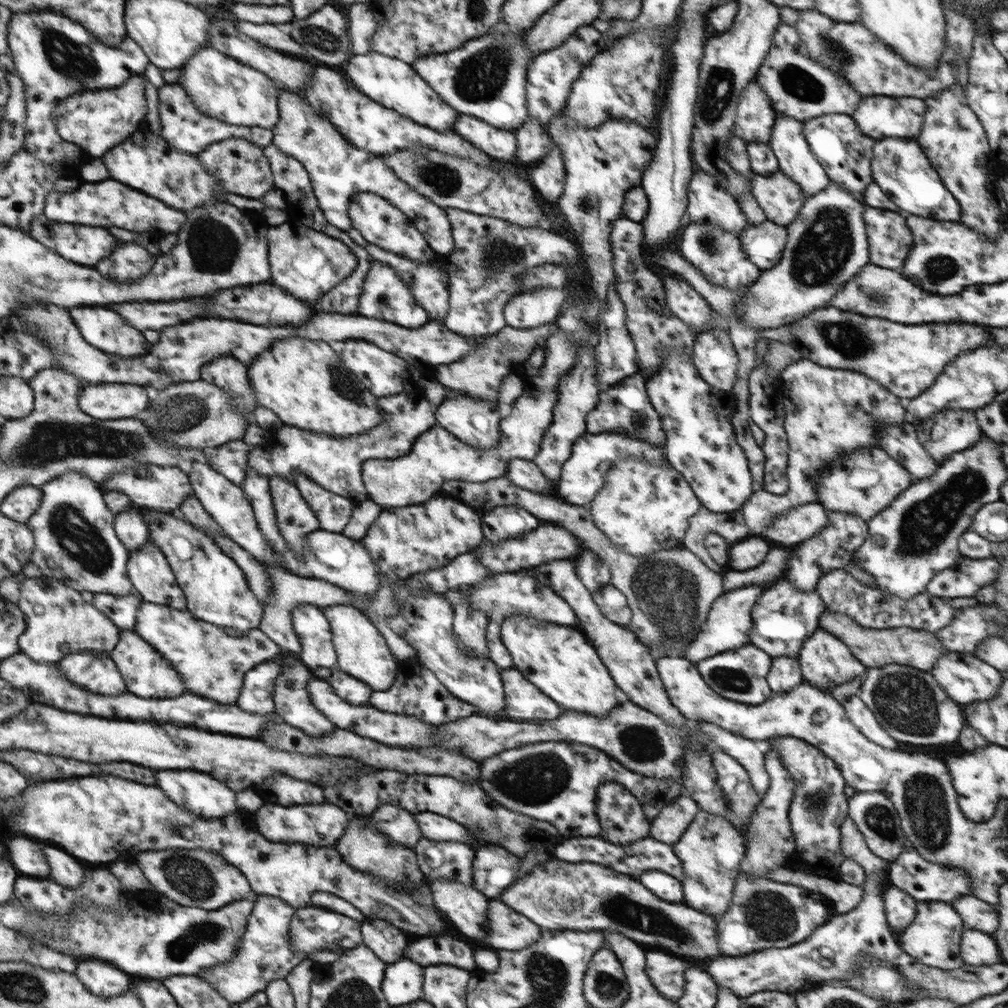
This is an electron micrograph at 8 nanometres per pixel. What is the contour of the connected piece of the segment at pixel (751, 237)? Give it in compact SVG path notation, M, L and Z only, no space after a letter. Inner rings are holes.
M766 220L757 225L742 231L742 244L750 259L761 270L768 270L781 259L788 232L774 221Z

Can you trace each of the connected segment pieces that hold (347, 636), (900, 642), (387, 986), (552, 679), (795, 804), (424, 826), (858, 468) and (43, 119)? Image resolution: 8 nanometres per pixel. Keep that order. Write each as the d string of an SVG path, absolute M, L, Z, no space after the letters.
M354 604L327 607L325 612L335 632L335 643L339 652L338 668L371 685L374 691L388 690L396 683L399 663L390 652L386 639L374 627L372 621L360 609L354 607Z
M826 609L826 612L821 616L819 628L827 629L828 632L834 633L844 641L844 644L848 645L851 652L855 653L855 656L868 670L886 667L889 664L902 664L922 671L929 671L942 656L949 652L947 648L943 647L942 641L934 632L906 626L880 630L864 628L863 625L856 623L851 616L830 609Z
M410 959L387 964L386 979L382 989L386 999L394 1006L416 1003L422 998L424 968Z
M522 615L508 616L500 623L502 638L511 652L514 668L552 697L562 710L604 717L619 708L622 703L618 697L619 687L584 632Z
M780 736L768 739L762 744L765 749L776 749L781 758L779 758L786 767L786 770L792 775L795 782L795 789L792 800L790 801L788 818L795 844L794 854L804 856L806 864L820 864L824 870L831 872L829 877L836 877L841 862L845 859L842 849L842 824L847 816L850 816L850 799L844 795L846 788L846 778L842 775L842 770L838 765L826 756L815 745L808 744L807 741L800 740L794 736Z
M420 812L416 815L416 821L420 820L419 827L423 833L423 838L442 841L460 841L461 843L470 844L471 835L464 830L462 824L450 820L450 817L440 816L440 814L432 814L432 812Z
M879 446L865 448L847 456L819 477L818 503L827 512L836 511L860 515L870 522L880 511L885 511L904 491L915 482L906 466L890 457Z
M53 11L44 12L20 12L13 14L9 24L8 41L11 52L15 57L15 63L28 85L28 120L27 142L25 148L34 152L43 164L56 164L56 152L62 144L68 144L68 140L60 134L60 123L56 124L59 104L64 100L84 90L98 91L100 89L114 89L128 83L132 77L144 75L151 63L151 57L131 36L127 36L122 46L110 45L107 40L96 36L88 26L74 21L71 17Z

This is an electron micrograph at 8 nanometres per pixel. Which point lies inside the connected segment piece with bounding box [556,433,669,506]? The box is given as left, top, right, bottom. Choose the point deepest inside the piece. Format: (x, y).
(582, 478)

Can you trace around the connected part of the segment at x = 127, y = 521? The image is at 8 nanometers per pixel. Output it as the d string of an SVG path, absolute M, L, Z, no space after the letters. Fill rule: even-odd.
M133 510L117 515L117 532L132 552L140 550L151 538L151 526L146 516Z

